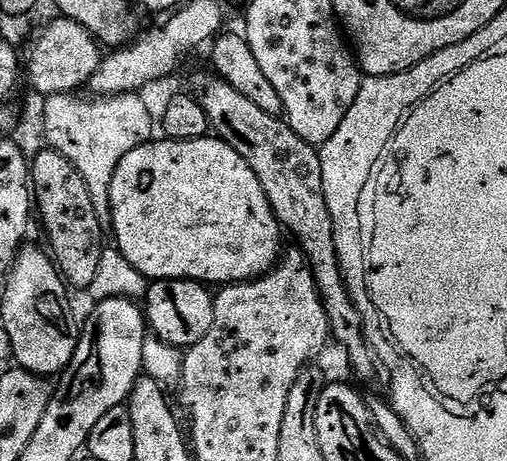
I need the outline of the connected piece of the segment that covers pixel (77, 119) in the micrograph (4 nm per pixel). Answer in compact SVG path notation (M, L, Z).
M65 93L55 97L45 98L46 106L42 109L42 129L46 132L45 144L55 149L60 155L64 155L80 171L84 183L88 187L88 195L92 195L92 203L96 207L96 215L102 226L111 224L110 219L110 188L112 179L116 175L116 167L120 167L120 159L128 155L136 147L146 144L151 140L153 129L156 129L156 121L150 118L150 109L141 101L138 93L117 93L115 97L99 97L75 95Z

